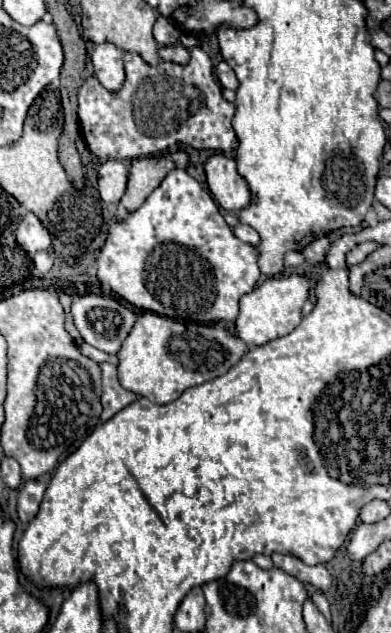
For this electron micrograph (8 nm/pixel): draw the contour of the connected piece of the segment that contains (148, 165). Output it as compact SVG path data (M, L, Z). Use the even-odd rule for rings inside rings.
M183 151L177 153L167 153L159 157L143 157L143 159L133 159L131 169L129 169L129 181L127 181L127 191L121 197L121 201L115 207L115 221L125 221L133 211L137 211L147 195L163 181L165 173L169 173L175 167L187 167L189 157Z

